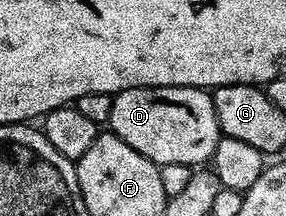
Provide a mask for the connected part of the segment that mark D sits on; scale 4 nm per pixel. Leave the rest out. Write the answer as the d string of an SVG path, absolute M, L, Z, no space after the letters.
M133 87L114 96L109 130L136 153L159 165L202 165L213 160L220 138L218 118L209 90L200 87Z

